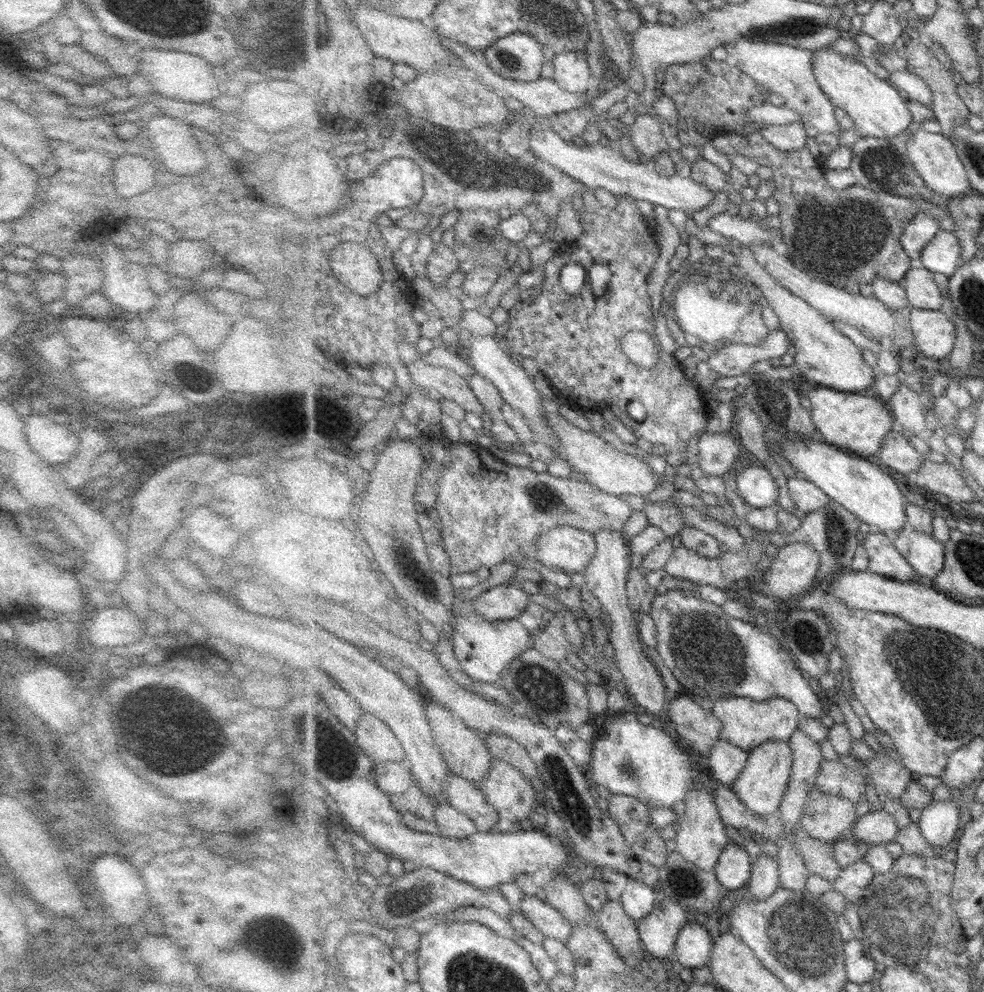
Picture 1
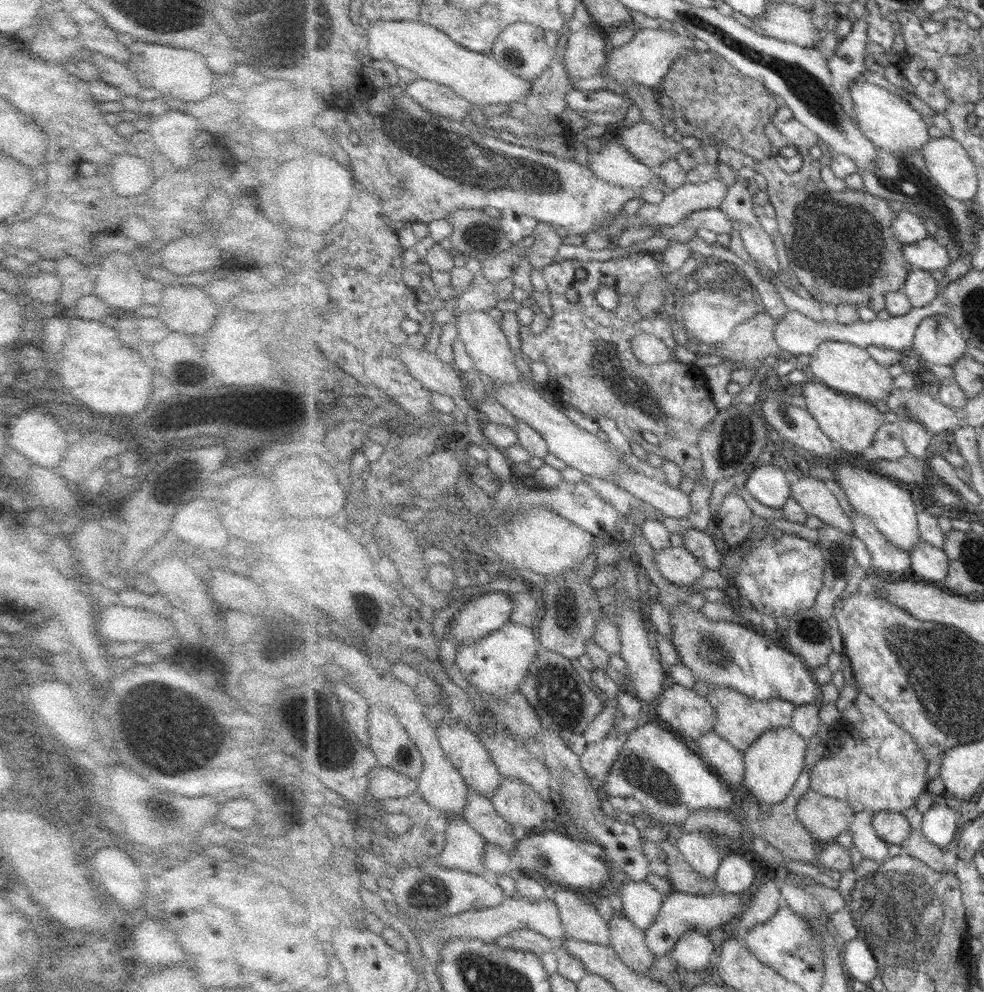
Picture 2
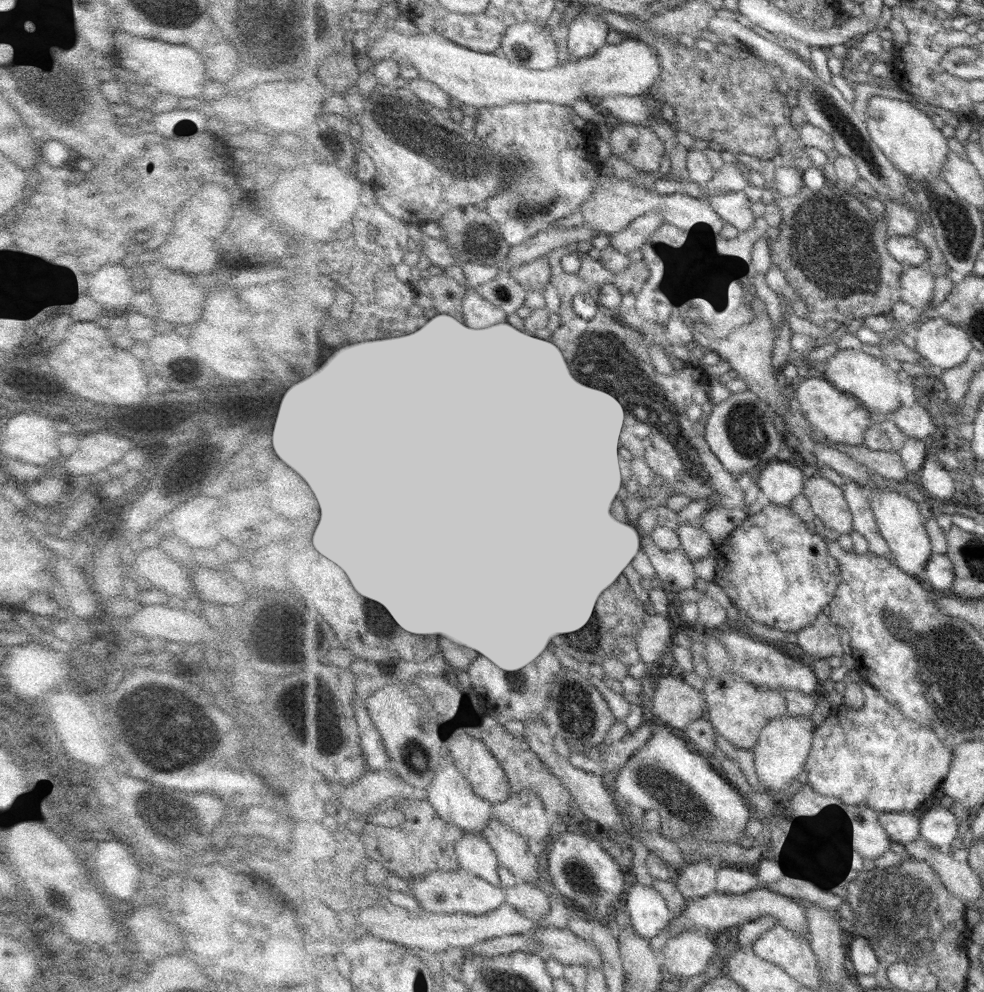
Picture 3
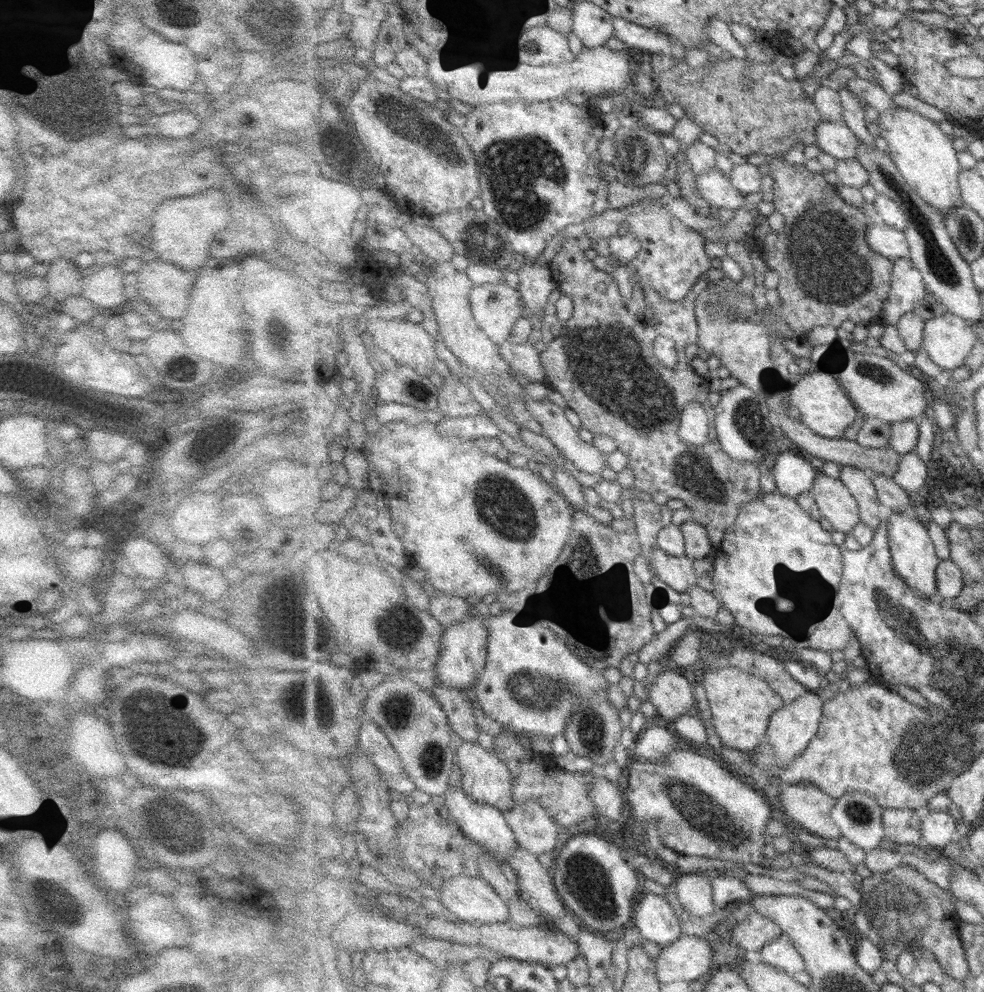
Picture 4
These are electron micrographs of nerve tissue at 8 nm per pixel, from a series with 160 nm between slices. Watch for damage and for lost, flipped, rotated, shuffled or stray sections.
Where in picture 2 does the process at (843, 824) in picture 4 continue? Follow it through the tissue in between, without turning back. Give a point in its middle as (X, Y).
(867, 842)

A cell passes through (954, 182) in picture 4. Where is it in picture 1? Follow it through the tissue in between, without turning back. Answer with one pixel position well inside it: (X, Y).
(877, 107)

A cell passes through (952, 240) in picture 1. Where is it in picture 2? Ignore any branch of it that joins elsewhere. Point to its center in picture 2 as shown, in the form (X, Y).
(929, 255)

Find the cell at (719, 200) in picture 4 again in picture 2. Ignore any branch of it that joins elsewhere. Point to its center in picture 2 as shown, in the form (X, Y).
(739, 205)

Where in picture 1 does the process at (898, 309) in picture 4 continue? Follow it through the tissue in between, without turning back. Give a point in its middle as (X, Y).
(920, 285)

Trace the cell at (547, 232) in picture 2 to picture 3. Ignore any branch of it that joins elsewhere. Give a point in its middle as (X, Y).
(534, 276)

